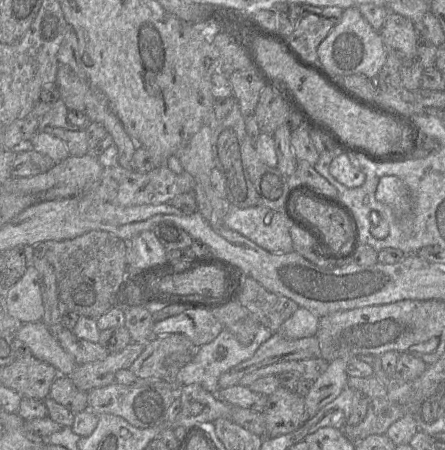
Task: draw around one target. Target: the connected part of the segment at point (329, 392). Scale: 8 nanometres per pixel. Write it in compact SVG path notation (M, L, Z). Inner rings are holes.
M337 358L329 362L326 371L313 382L308 394L304 397L308 418L312 418L322 407L336 399L345 389L349 377L346 373L346 360Z

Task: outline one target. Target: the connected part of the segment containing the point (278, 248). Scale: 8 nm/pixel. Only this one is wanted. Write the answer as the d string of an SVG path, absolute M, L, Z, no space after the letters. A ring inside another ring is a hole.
M227 202L222 224L243 235L262 249L271 253L293 251L290 236L292 224L281 211L265 206L240 209Z

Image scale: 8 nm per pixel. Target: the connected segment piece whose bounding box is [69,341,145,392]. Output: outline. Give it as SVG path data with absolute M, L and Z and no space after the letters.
M132 341L122 351L109 353L104 360L78 364L69 377L78 389L85 392L113 384L116 372L129 369L144 348L145 344Z

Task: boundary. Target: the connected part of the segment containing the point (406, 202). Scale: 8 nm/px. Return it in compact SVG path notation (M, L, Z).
M383 176L376 188L377 201L388 205L397 219L406 217L412 211L412 197L404 182L396 176Z

